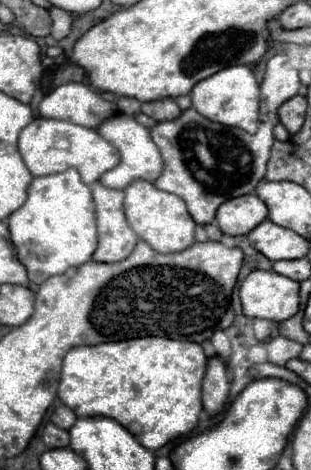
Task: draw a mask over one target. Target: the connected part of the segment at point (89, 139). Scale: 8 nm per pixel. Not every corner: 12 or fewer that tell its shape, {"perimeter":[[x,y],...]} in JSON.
{"perimeter":[[34,119],[18,149],[34,177],[74,167],[86,185],[120,163],[94,129]]}

